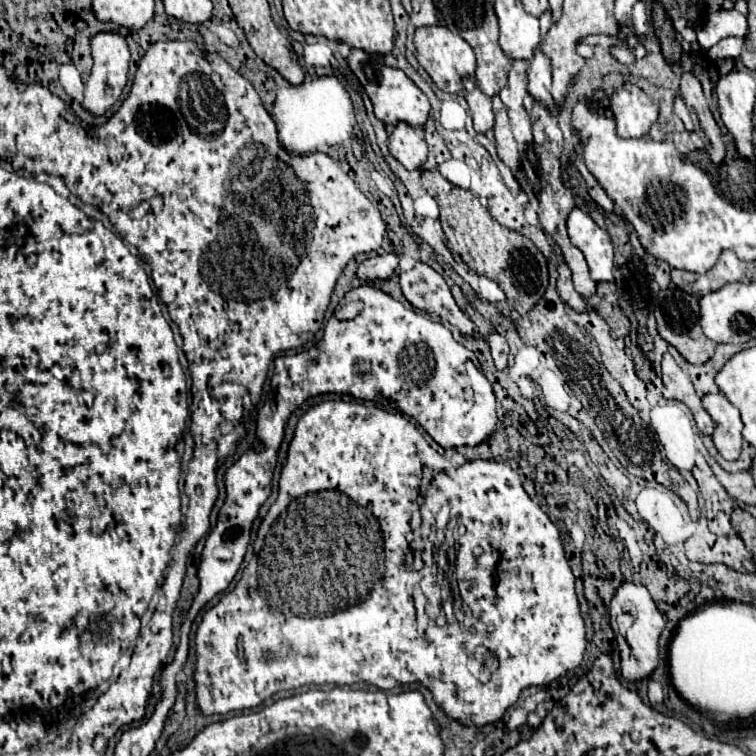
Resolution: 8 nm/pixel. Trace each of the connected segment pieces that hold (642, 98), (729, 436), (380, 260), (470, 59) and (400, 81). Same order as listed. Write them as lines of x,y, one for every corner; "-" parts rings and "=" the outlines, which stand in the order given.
624,83
610,95
610,111
616,119
616,133
624,139
638,139
658,119
658,105
636,85
=
708,393
702,397
704,409
714,419
712,441
720,455
734,461
742,449
742,419
738,409
724,397
724,393
=
384,253
372,259
366,259
358,267
358,277
366,281
376,281
376,279
390,279
394,275
394,269
398,267
398,255
396,253
=
430,25
420,27
414,33
414,45
416,45
416,59
418,63
428,71
428,75
434,79
434,83
448,93
462,91
462,77
472,77
476,71
476,57
472,47
456,33
452,33
448,27
442,25
=
350,49
350,55
346,61
348,61
352,73
360,79
362,87
366,89
366,93
374,105
374,113
380,121
384,121
386,125
396,125
400,121
406,121
412,127
418,127
418,125
422,127
426,123
428,113
430,113
430,101
414,85
414,81
410,77
406,77
406,73
402,69
388,67
378,57
372,57
362,49

